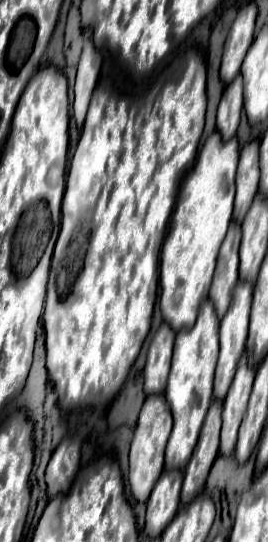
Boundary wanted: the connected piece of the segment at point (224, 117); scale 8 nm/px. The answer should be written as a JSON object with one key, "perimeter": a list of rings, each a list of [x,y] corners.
{"perimeter":[[[237,75],[223,91],[223,97],[217,107],[217,131],[227,141],[237,133],[239,117],[243,107],[243,77]]]}

